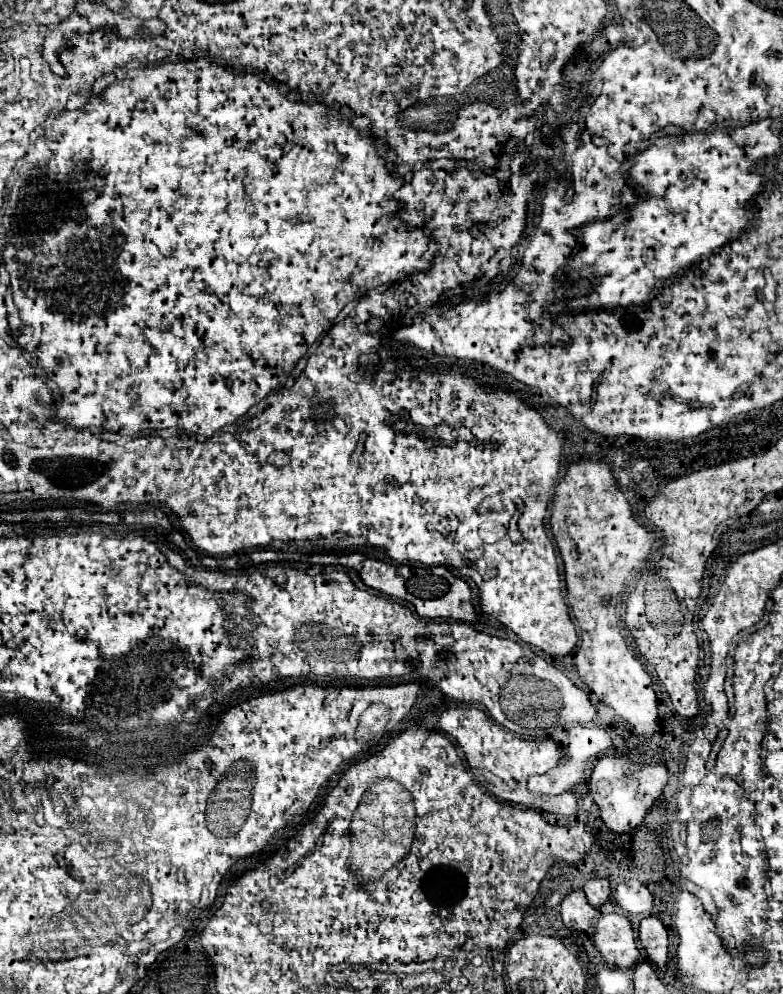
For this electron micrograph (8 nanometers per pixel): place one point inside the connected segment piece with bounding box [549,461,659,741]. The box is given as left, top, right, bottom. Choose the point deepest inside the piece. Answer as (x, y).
(601, 544)

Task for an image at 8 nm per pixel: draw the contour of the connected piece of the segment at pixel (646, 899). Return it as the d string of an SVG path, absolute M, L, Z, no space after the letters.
M633 879L619 883L619 887L615 889L615 901L629 915L647 915L653 907L653 897L649 889Z

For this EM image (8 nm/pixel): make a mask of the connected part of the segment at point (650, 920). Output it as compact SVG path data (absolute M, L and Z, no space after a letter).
M653 915L645 917L639 925L639 939L643 943L647 959L653 961L661 971L665 971L669 935L667 935L667 929L663 927L663 923Z

